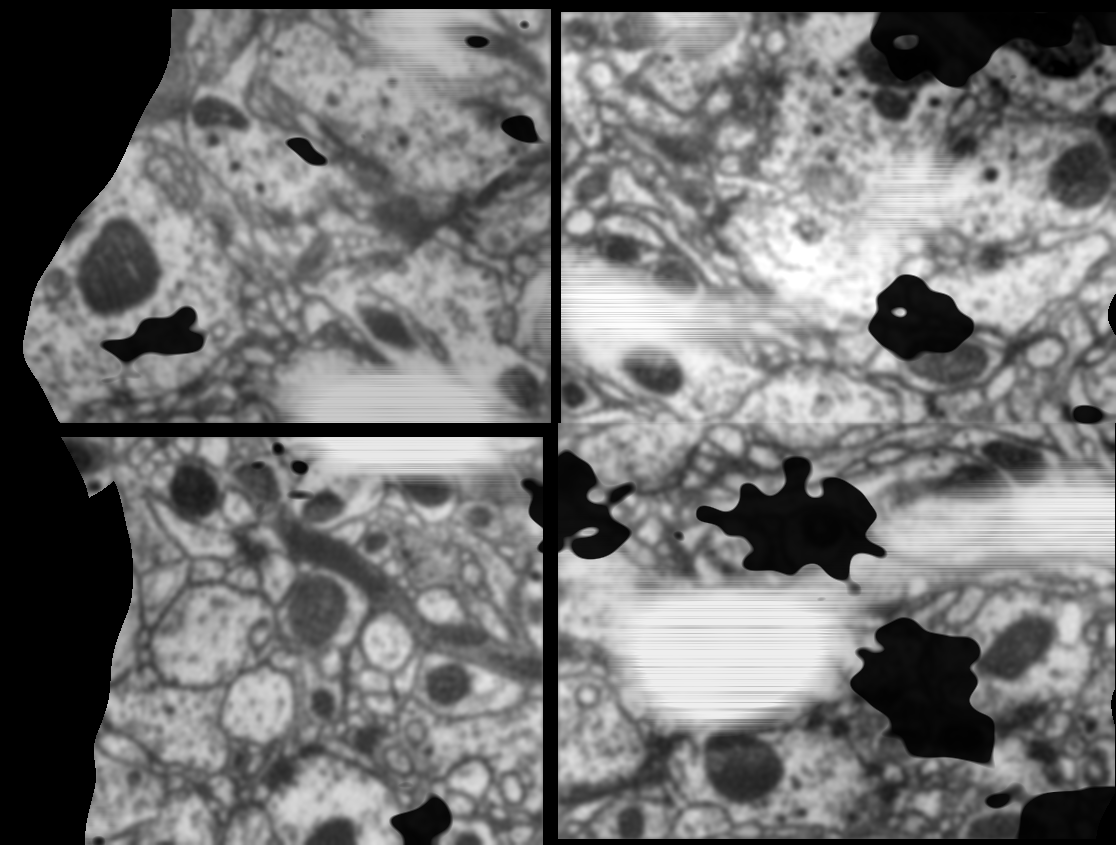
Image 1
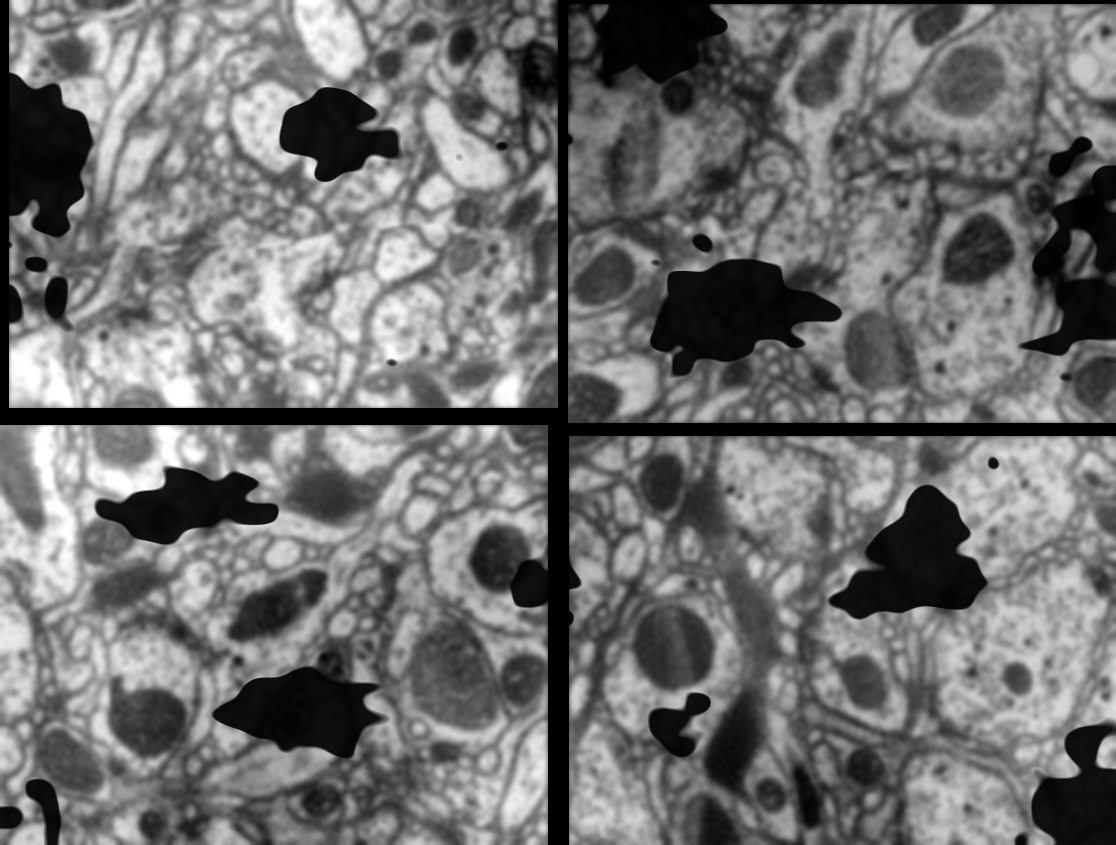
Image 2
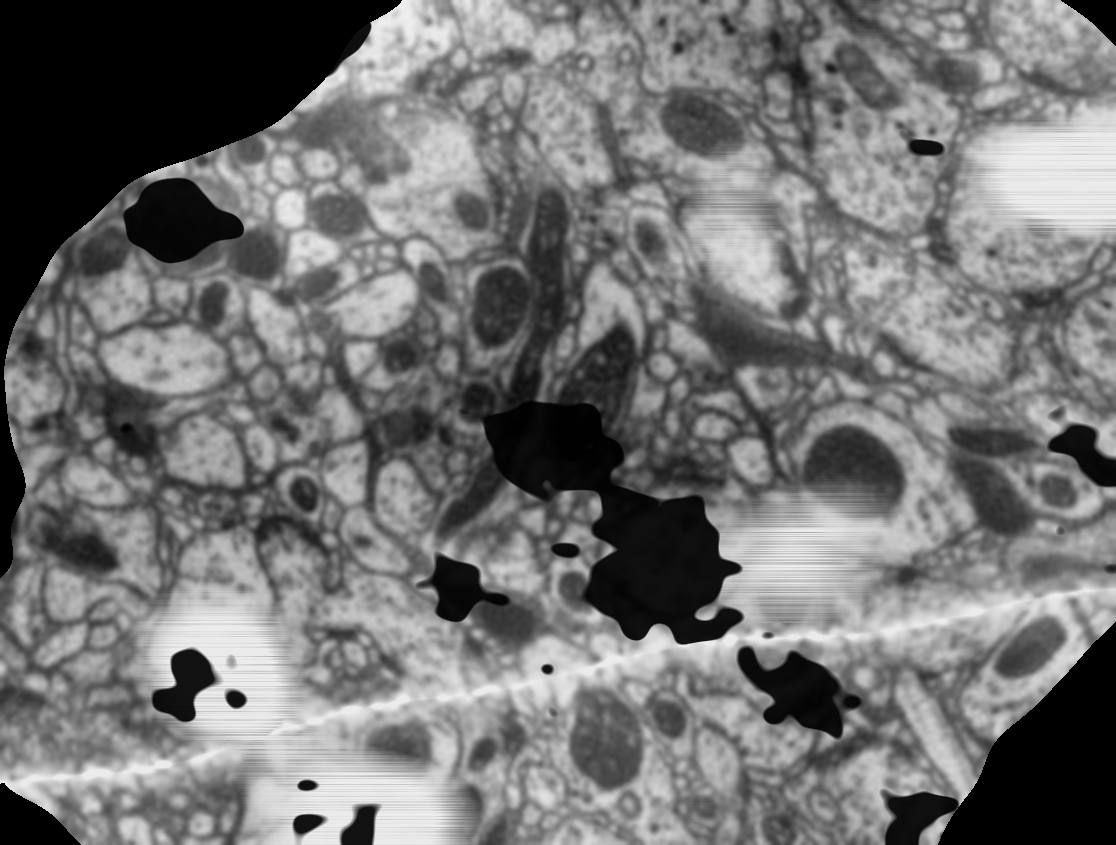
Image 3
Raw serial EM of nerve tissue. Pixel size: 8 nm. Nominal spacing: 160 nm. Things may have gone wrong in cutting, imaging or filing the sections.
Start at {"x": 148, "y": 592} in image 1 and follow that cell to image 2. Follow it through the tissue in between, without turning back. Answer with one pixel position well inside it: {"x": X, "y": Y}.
{"x": 399, "y": 5}

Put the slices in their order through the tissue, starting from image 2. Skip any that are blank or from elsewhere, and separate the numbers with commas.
2, 3, 1

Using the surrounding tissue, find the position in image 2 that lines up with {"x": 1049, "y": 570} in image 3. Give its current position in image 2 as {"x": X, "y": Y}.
{"x": 708, "y": 836}

